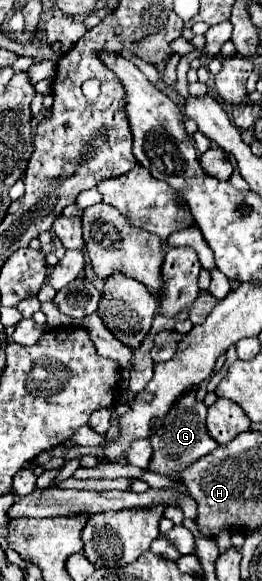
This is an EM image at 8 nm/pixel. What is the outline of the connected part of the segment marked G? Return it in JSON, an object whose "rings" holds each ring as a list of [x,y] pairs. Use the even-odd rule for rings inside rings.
{"rings":[[[194,391],[186,393],[170,411],[168,417],[164,417],[162,425],[154,431],[150,437],[150,443],[154,447],[154,457],[150,461],[150,471],[158,471],[164,475],[178,475],[188,463],[200,459],[202,455],[208,455],[216,449],[214,439],[206,435],[206,405],[196,401]]]}

